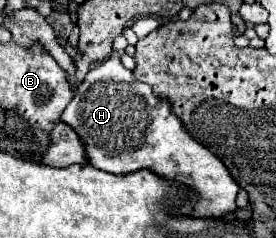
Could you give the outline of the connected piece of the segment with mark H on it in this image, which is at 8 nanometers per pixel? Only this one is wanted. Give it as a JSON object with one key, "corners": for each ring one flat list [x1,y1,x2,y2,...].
{"corners":[[110,56,106,62,102,62,98,68,90,70,84,78,84,82,78,86,76,96,68,104,68,108,62,114,62,122,74,126,74,130,80,134,82,142,86,142,88,150,88,162,98,168,112,174,130,174,142,168,152,170,154,174,178,180,186,184,188,188,194,188,198,194,198,202,194,204,194,214,198,218,222,218,226,214,232,214,236,210,236,194,240,186,232,180,226,166,202,144,198,144,182,126,182,122,170,112,168,100,158,100,148,84,136,82,132,78,132,72,126,70,120,62,120,58]]}

